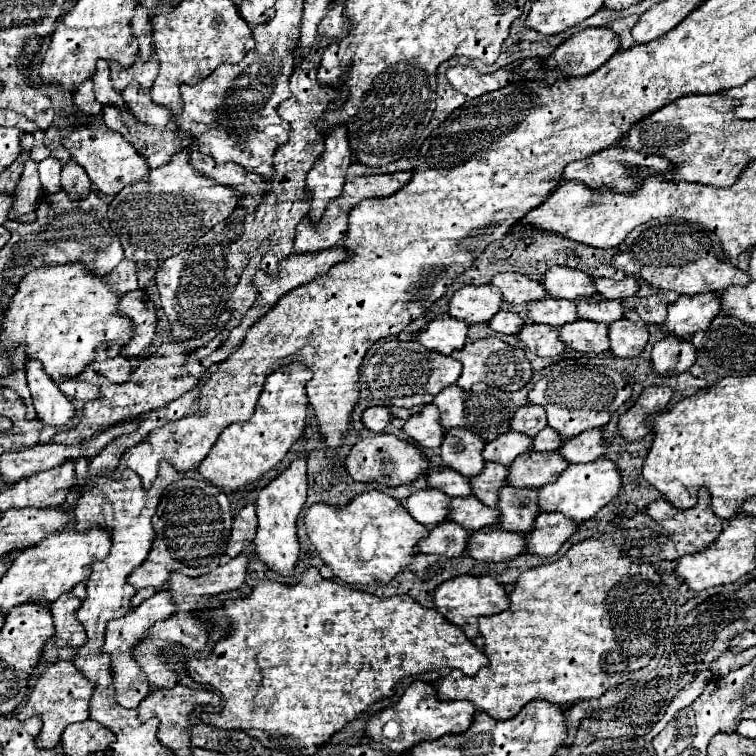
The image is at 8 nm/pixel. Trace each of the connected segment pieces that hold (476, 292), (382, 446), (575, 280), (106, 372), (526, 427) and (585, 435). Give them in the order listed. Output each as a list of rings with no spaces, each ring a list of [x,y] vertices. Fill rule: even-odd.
[[[495,285],[463,287],[453,295],[449,303],[449,315],[463,319],[469,325],[487,323],[501,311],[501,303],[501,291]]]
[[[381,433],[381,435],[375,435],[375,437],[361,439],[353,447],[353,451],[349,453],[349,457],[345,461],[345,467],[355,481],[399,487],[399,485],[409,485],[409,483],[417,481],[421,475],[427,475],[429,461],[417,445],[413,445],[409,441],[403,441],[397,435]]]
[[[551,267],[543,279],[543,287],[551,297],[579,301],[597,295],[593,279],[583,271],[571,271],[567,267]]]
[[[123,357],[105,359],[103,363],[93,365],[93,371],[103,375],[105,379],[109,379],[111,383],[123,383],[131,375],[131,363],[129,363],[129,359],[123,359]]]
[[[523,405],[523,407],[519,407],[513,421],[511,421],[511,427],[513,427],[513,431],[535,437],[541,429],[547,427],[547,417],[545,417],[543,407],[539,407],[539,405]]]
[[[599,427],[583,431],[579,437],[567,439],[559,453],[569,463],[591,463],[603,457],[607,451],[607,441],[603,439],[603,431]]]

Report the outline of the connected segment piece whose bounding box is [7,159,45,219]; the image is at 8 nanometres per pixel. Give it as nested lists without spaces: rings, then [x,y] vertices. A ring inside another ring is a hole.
[[[25,159],[25,171],[17,183],[15,195],[13,195],[13,207],[11,213],[7,215],[7,219],[17,219],[25,213],[31,213],[37,209],[37,203],[41,201],[39,197],[43,197],[43,189],[39,183],[39,173],[37,173],[37,161],[33,159]]]

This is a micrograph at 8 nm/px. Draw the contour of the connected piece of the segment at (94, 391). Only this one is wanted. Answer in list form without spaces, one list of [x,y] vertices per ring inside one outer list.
[[[69,379],[69,381],[63,381],[59,383],[59,387],[65,387],[67,391],[67,397],[69,399],[77,399],[77,401],[91,401],[91,399],[97,399],[101,395],[101,391],[91,385],[91,383],[83,383],[79,379]]]

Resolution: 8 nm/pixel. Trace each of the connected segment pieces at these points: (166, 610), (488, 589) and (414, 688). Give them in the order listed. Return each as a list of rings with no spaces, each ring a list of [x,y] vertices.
[[[157,591],[151,599],[143,601],[139,607],[135,607],[131,613],[119,617],[119,619],[113,619],[111,623],[107,623],[107,633],[105,633],[105,651],[111,655],[111,665],[113,665],[113,683],[115,683],[115,689],[117,689],[117,697],[119,697],[119,703],[127,709],[135,709],[145,697],[151,695],[153,687],[149,685],[149,679],[147,675],[143,675],[143,671],[139,669],[139,663],[135,661],[133,657],[133,649],[135,649],[135,643],[139,643],[147,631],[157,623],[157,621],[165,621],[169,619],[173,613],[177,611],[177,605],[175,601],[171,599],[171,593],[169,591]]]
[[[459,575],[459,579],[451,579],[451,581],[443,583],[443,587],[439,587],[439,591],[435,591],[435,605],[437,605],[439,613],[445,615],[445,619],[449,619],[453,625],[461,627],[463,633],[467,635],[467,639],[473,641],[475,637],[479,637],[477,619],[481,615],[497,615],[497,613],[505,611],[509,607],[509,595],[507,595],[507,589],[489,575],[483,575],[479,579],[475,579],[475,575]]]
[[[415,681],[395,707],[381,711],[367,721],[367,735],[389,747],[393,753],[401,753],[423,741],[435,741],[443,735],[459,735],[467,731],[473,723],[475,711],[477,707],[469,701],[439,701],[433,685]]]

